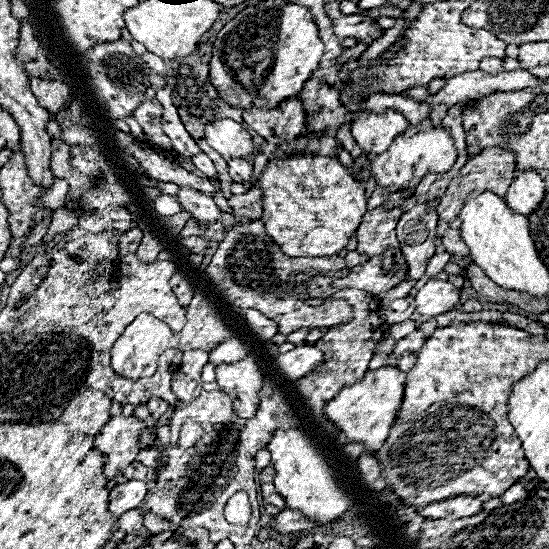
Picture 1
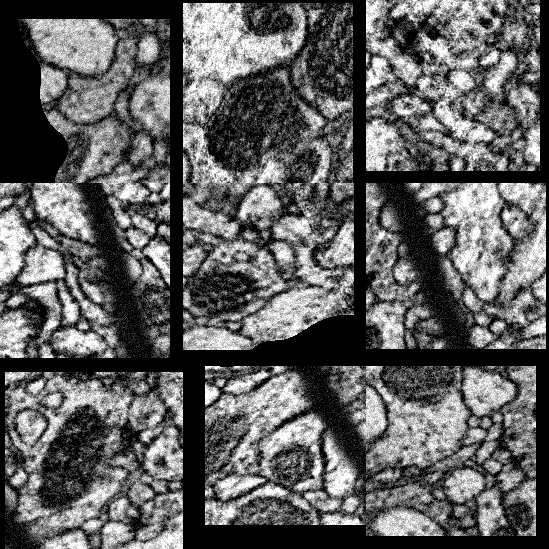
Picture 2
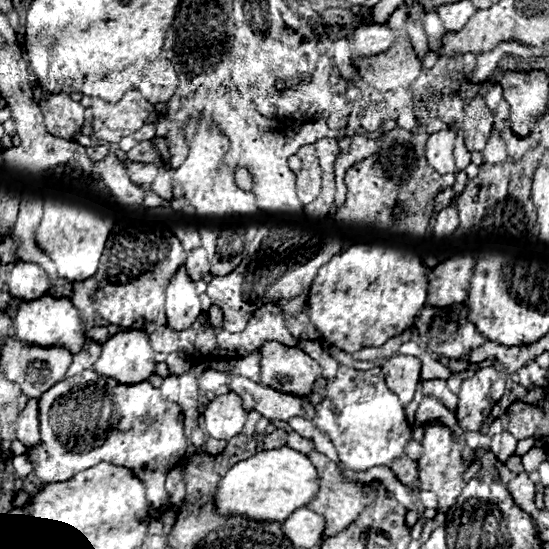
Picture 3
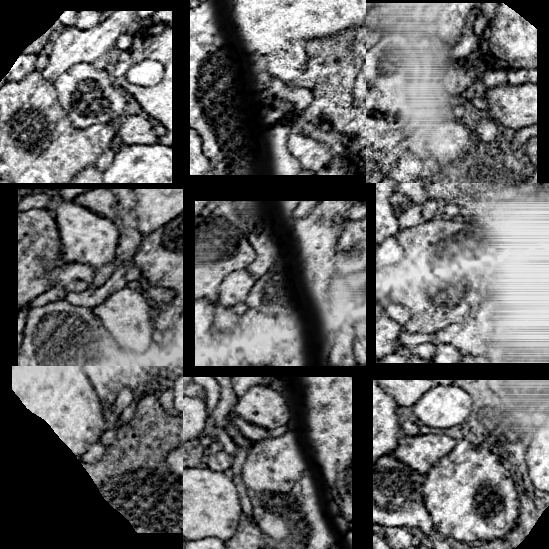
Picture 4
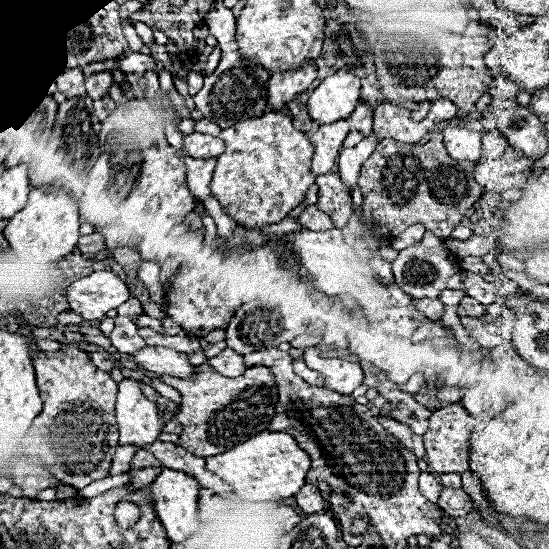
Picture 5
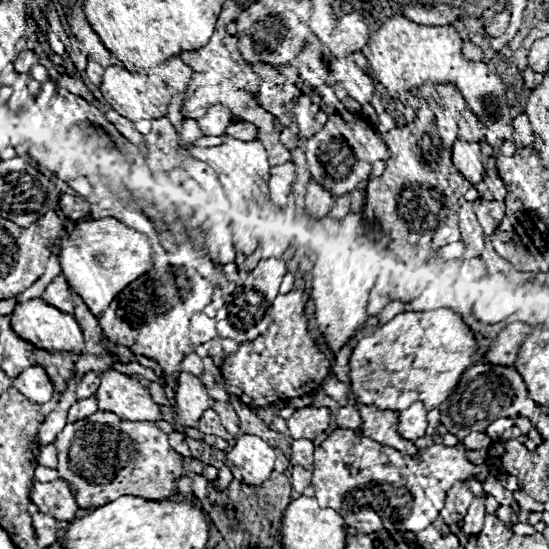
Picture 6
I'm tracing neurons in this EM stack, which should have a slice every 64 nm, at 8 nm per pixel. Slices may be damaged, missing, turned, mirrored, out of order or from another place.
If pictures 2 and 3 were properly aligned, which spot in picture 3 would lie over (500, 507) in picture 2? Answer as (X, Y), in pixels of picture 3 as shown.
(263, 393)

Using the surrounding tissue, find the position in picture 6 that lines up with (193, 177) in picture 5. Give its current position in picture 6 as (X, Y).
(378, 432)

